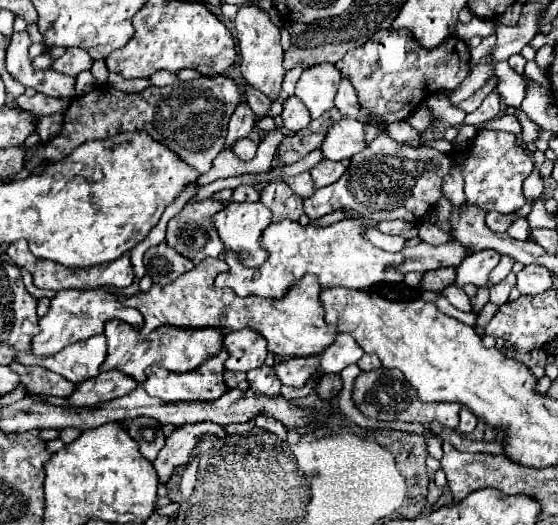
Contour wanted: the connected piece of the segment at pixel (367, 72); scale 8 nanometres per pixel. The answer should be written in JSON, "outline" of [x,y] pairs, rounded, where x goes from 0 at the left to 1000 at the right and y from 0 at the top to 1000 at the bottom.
{"outline":[[[679,57],[651,88],[622,99],[600,122],[615,145],[629,149],[643,179],[643,202],[683,232],[726,229],[758,190],[790,171],[810,173],[826,164],[841,141],[841,91],[830,76],[808,72],[772,99],[751,91],[722,57]]]}

